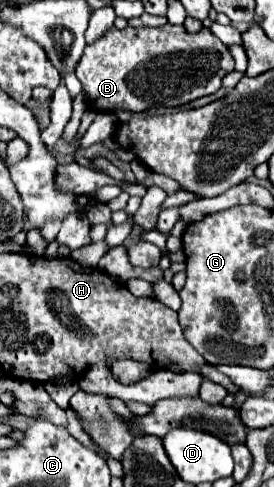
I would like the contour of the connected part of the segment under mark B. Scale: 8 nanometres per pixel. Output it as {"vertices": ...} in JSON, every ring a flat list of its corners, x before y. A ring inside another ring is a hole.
{"vertices":[[172,23,162,27,126,27,124,31,112,27,102,39,84,49,80,61,82,63,76,67,76,77,86,93,86,107,102,113,116,109,142,113,152,107,180,107,198,97,216,93,222,77,234,71,234,59,228,47,224,47,224,43,220,43,220,39,216,39,208,27,202,27,198,33,188,33,184,25]]}

